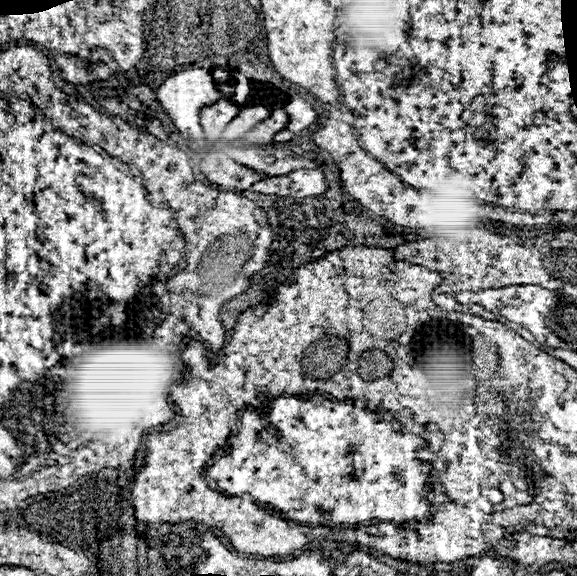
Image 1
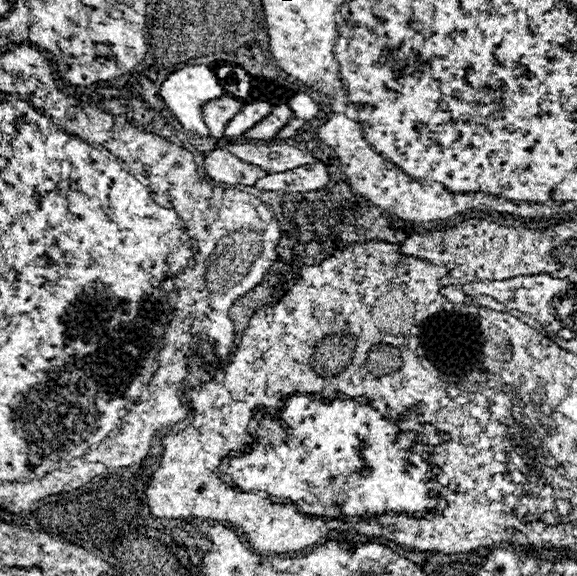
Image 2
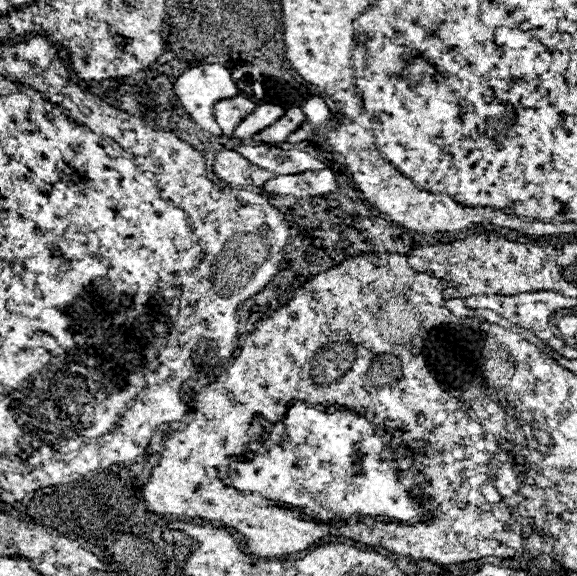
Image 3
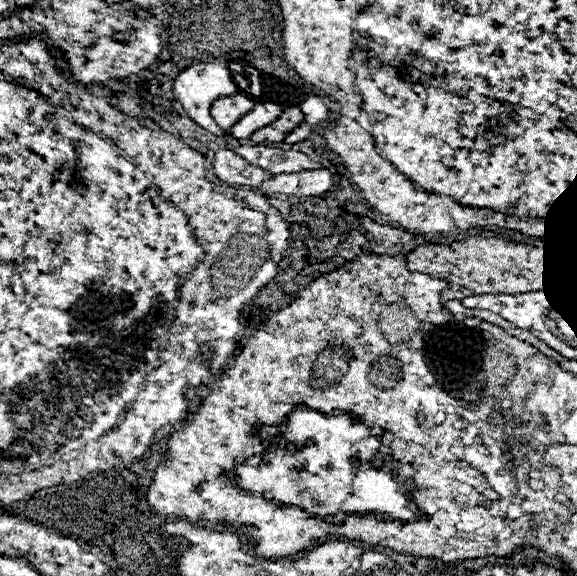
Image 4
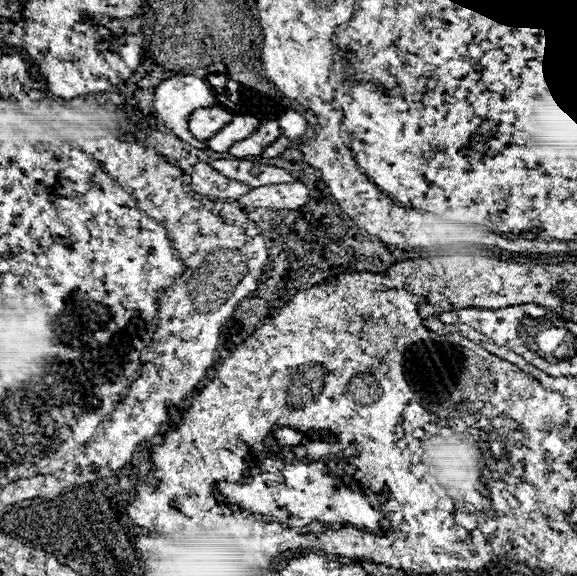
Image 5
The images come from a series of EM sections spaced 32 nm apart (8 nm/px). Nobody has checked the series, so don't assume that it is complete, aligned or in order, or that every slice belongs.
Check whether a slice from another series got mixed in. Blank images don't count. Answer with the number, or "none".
none

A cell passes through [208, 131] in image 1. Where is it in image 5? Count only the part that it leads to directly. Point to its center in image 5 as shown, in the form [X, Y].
[204, 122]

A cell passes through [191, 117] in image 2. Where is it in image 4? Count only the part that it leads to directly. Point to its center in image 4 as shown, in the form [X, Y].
[197, 87]

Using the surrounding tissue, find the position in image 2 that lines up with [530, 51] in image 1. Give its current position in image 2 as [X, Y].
[533, 41]

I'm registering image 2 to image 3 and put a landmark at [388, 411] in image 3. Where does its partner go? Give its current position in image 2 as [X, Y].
[389, 402]

